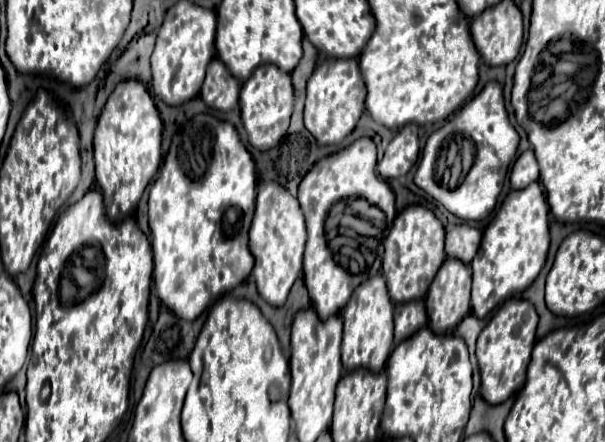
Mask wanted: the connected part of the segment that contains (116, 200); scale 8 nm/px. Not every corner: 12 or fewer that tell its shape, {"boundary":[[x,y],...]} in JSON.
{"boundary":[[141,80],[107,98],[93,138],[107,216],[129,216],[161,164]]}

